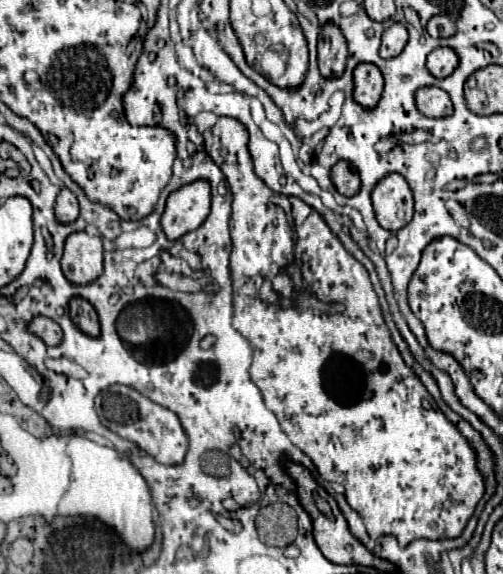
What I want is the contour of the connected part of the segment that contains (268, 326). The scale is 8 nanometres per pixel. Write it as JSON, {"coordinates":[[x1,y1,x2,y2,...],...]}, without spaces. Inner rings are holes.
{"coordinates":[[219,117,217,123,203,133,203,137,207,155,225,173,233,195,233,213,229,221,233,241,229,265,233,281,233,327,245,339,251,339,255,359,249,373,253,383,261,389,265,405,277,415,287,437,313,461,321,479,335,481,327,483,337,495,347,499,353,511,361,515,371,539,393,535,401,547,407,547,415,539,439,541,459,537,485,493,485,479,477,467,477,453,459,433,457,425,453,425,433,403,415,371,405,365,383,321,377,293,371,287,367,269,349,251,345,251,343,243,329,229,321,213,301,199,291,203,293,209,297,209,297,215,293,211,293,225,297,229,295,241,295,231,287,223,285,211,273,203,273,191,253,171,253,159,247,149,249,135,237,119],[293,249,297,251,307,291,325,301,325,311,303,311,297,313,297,317,283,321,283,317,279,317,279,307,267,307,259,301,259,289,263,279,269,279,281,297,291,295,293,279,287,273,287,265],[423,399,431,401,429,409,423,407]]}

